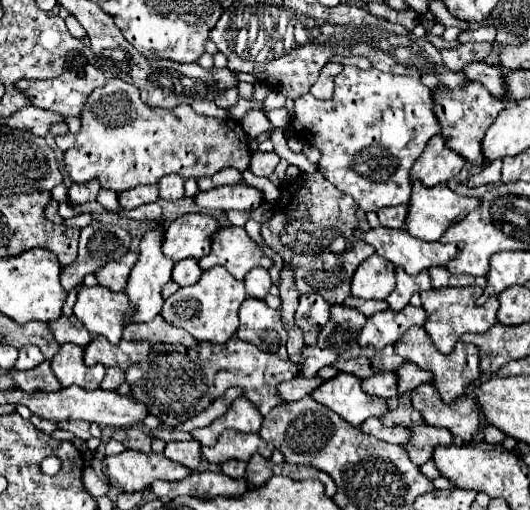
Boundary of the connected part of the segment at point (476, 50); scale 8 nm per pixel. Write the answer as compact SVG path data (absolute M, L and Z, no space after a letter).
M461 43L453 49L439 49L443 65L449 71L461 71L471 61L481 61L491 53L489 43Z

